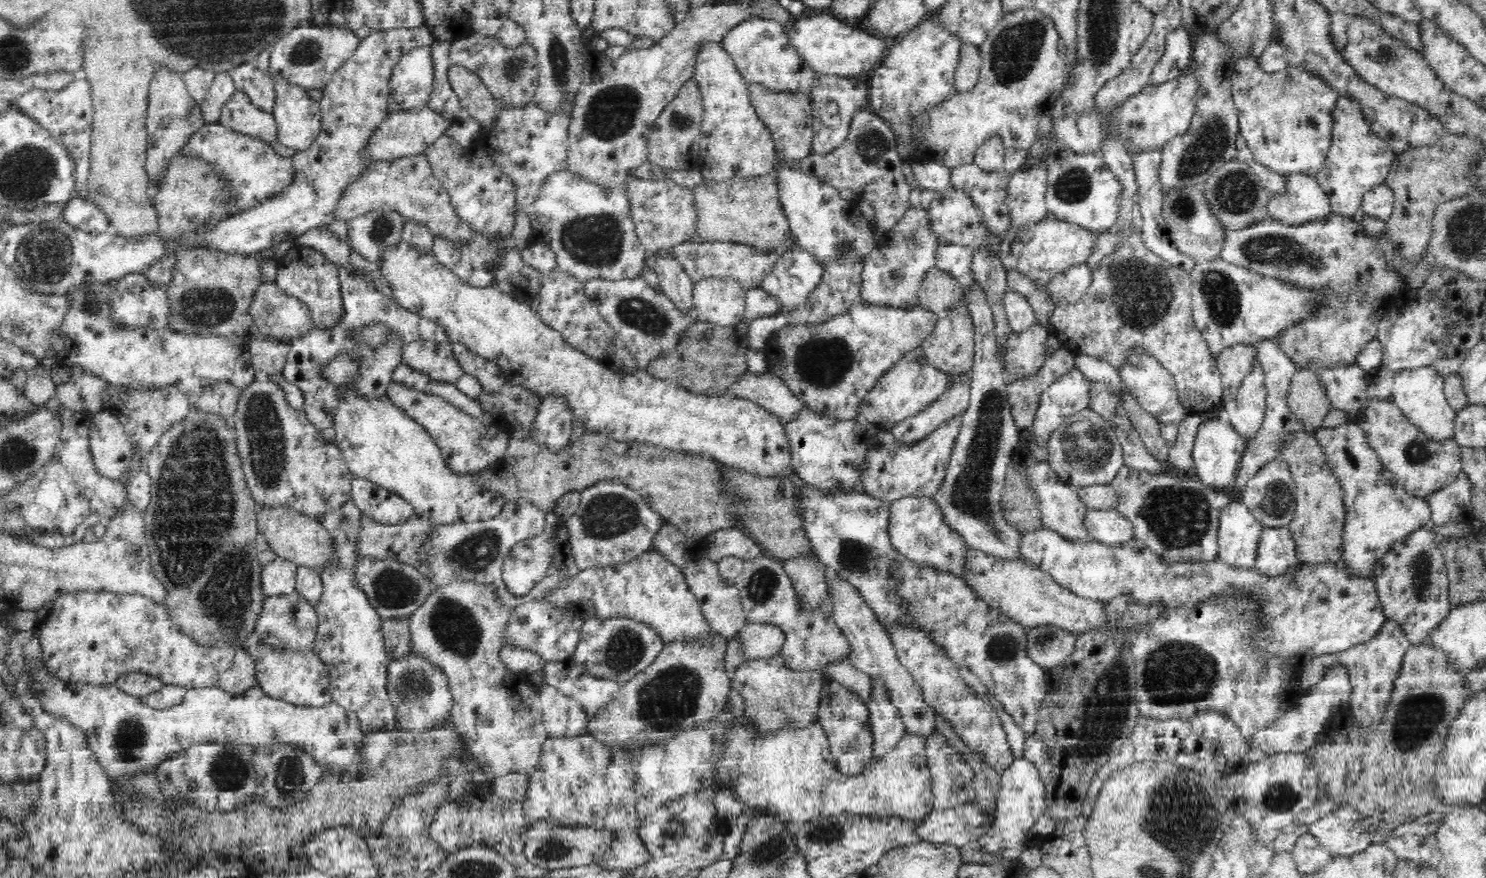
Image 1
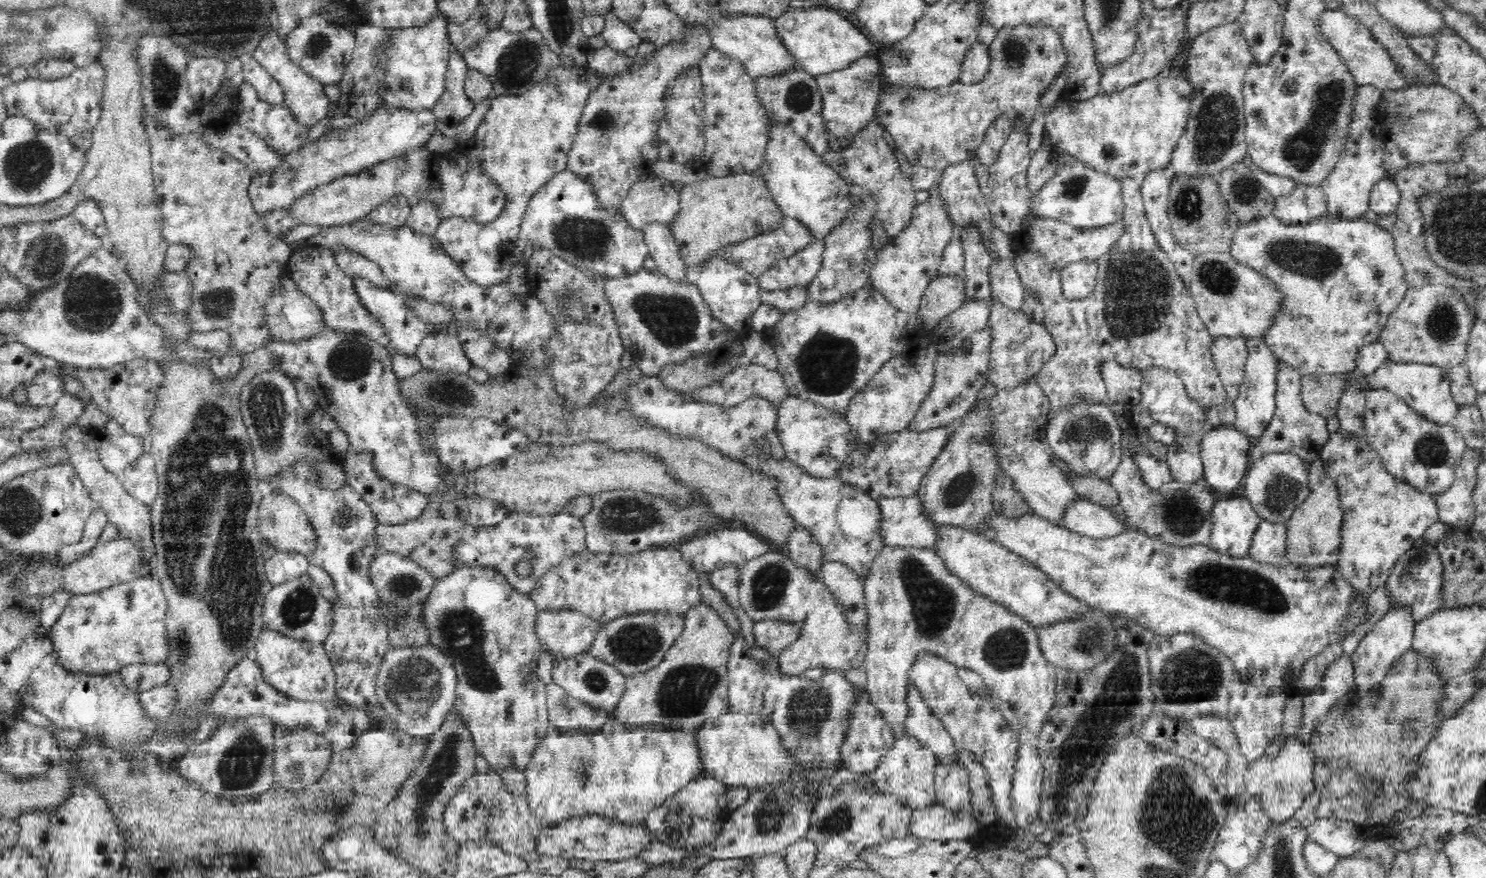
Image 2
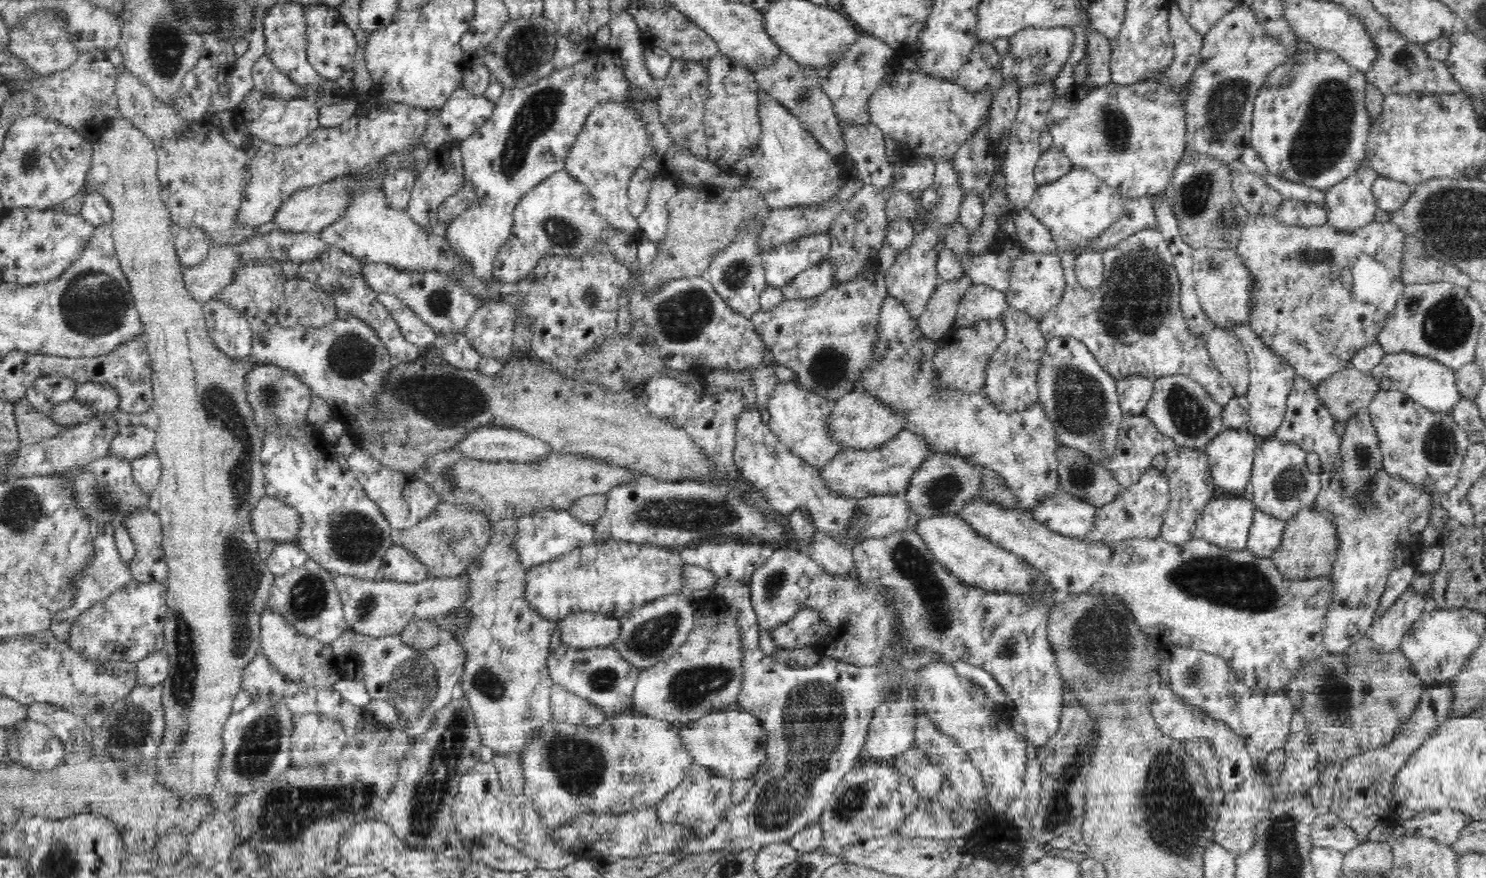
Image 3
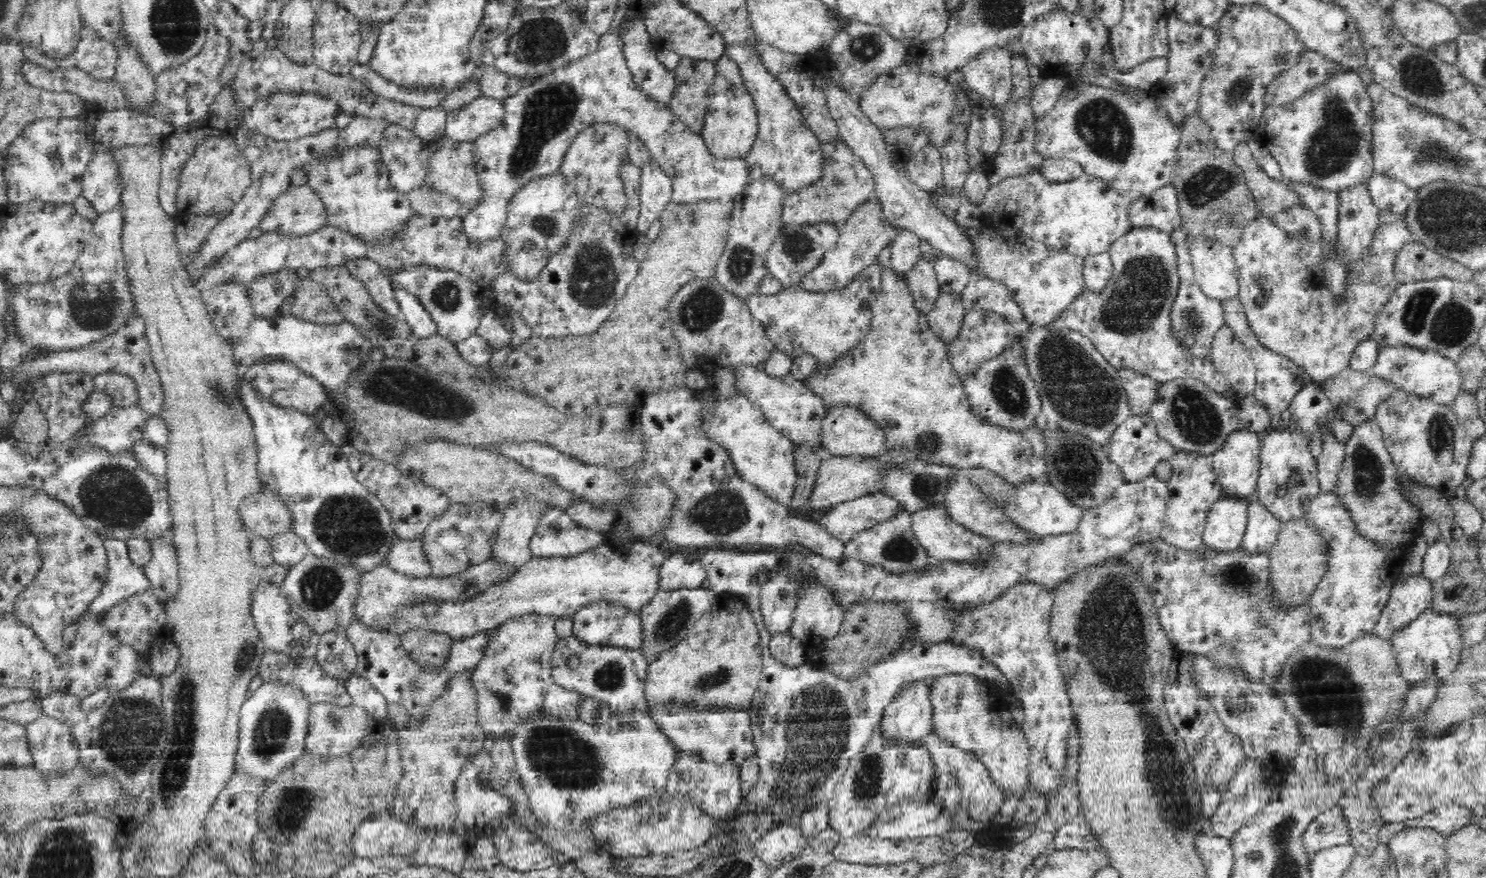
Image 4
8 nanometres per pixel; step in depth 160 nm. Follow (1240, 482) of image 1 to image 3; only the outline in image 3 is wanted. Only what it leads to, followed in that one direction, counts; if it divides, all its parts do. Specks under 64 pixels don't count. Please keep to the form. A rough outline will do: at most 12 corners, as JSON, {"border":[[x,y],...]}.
{"border":[[1294,378],[1274,437],[1316,452],[1324,474],[1341,461],[1342,437],[1318,389]]}

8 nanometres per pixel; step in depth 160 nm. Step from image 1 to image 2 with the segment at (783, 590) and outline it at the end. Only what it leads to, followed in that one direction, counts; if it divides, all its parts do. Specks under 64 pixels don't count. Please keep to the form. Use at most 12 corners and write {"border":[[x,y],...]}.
{"border":[[775,548],[745,565],[754,622],[802,623],[779,670],[856,669],[868,624]]}

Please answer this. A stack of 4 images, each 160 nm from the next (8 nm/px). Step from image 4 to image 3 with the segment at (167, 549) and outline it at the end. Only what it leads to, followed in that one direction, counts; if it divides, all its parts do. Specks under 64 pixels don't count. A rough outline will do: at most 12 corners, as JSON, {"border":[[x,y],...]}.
{"border":[[152,510],[126,520],[134,580],[168,584],[162,521]]}

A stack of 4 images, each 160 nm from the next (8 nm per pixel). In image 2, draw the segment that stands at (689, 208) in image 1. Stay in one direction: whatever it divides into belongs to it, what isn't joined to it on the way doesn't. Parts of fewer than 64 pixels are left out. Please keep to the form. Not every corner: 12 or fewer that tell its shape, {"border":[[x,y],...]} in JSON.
{"border":[[643,172],[620,213],[636,230],[654,221],[671,227],[679,191]]}

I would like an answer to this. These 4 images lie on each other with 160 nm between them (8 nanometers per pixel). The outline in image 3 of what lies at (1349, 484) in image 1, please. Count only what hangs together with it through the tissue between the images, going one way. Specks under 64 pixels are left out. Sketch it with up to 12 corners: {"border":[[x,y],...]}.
{"border":[[1383,471],[1375,508],[1321,473],[1311,507],[1333,516],[1337,555],[1323,646],[1368,636],[1404,542],[1432,496]]}

